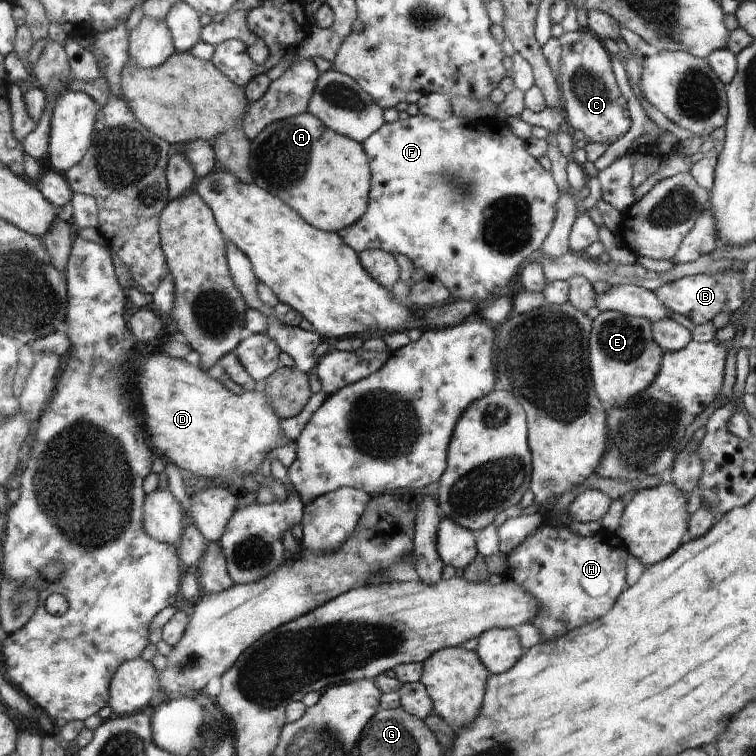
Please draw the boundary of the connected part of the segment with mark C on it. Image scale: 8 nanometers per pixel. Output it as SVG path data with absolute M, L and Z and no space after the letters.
M564 32L559 38L561 47L560 67L558 68L557 82L560 84L561 100L563 101L563 111L567 124L572 131L580 130L584 136L590 138L592 143L606 143L608 146L616 140L624 137L632 128L632 116L628 116L628 104L626 98L622 96L614 74L610 66L610 56L606 48L600 44L596 36L591 32Z

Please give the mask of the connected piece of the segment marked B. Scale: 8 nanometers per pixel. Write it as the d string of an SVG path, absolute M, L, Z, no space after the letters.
M732 270L726 272L726 274L720 272L720 274L696 274L696 276L684 276L684 278L660 286L654 294L658 296L658 300L660 300L662 304L666 304L666 307L674 313L678 313L680 316L688 318L688 320L694 322L696 325L706 324L713 321L719 313L732 312L734 314L746 307L748 302L745 300L746 290L744 290L744 286L742 286L743 279L744 271L732 272Z

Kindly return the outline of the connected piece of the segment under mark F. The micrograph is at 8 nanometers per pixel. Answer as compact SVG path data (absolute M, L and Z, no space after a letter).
M419 113L406 118L406 120L399 119L392 124L386 123L386 126L381 128L382 130L378 130L378 134L374 134L363 143L363 146L366 146L365 154L370 154L370 162L374 162L374 194L369 196L370 214L366 214L366 218L362 218L362 222L358 222L358 226L350 226L348 229L340 230L337 234L358 254L363 250L373 249L388 251L391 254L403 254L415 268L422 268L427 276L436 276L454 299L458 298L464 302L466 300L474 301L479 309L503 293L512 290L521 268L538 254L545 239L552 232L556 200L561 199L560 188L557 187L553 174L544 170L536 162L536 158L532 158L526 152L526 142L522 138L516 138L508 130L506 123L494 117L471 121L454 115L447 120L438 121Z

